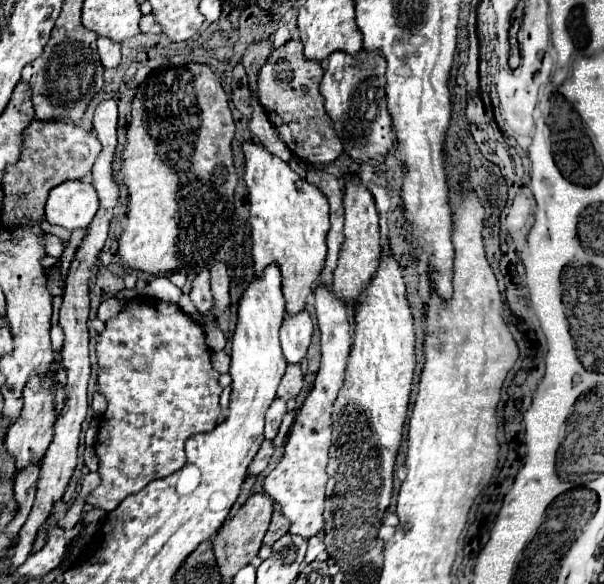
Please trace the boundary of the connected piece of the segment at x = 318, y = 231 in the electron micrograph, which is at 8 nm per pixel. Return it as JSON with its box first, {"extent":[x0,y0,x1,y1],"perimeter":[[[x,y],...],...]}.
{"extent":[243,144,329,314],"perimeter":[[[243,144],[245,152],[245,184],[249,188],[251,202],[251,238],[253,238],[253,262],[255,272],[261,276],[269,264],[277,264],[283,276],[283,294],[287,300],[287,312],[299,314],[307,306],[307,298],[319,284],[321,270],[327,258],[327,232],[329,202],[319,188],[311,186],[299,174],[295,174],[287,162],[269,154],[261,144]]]}

